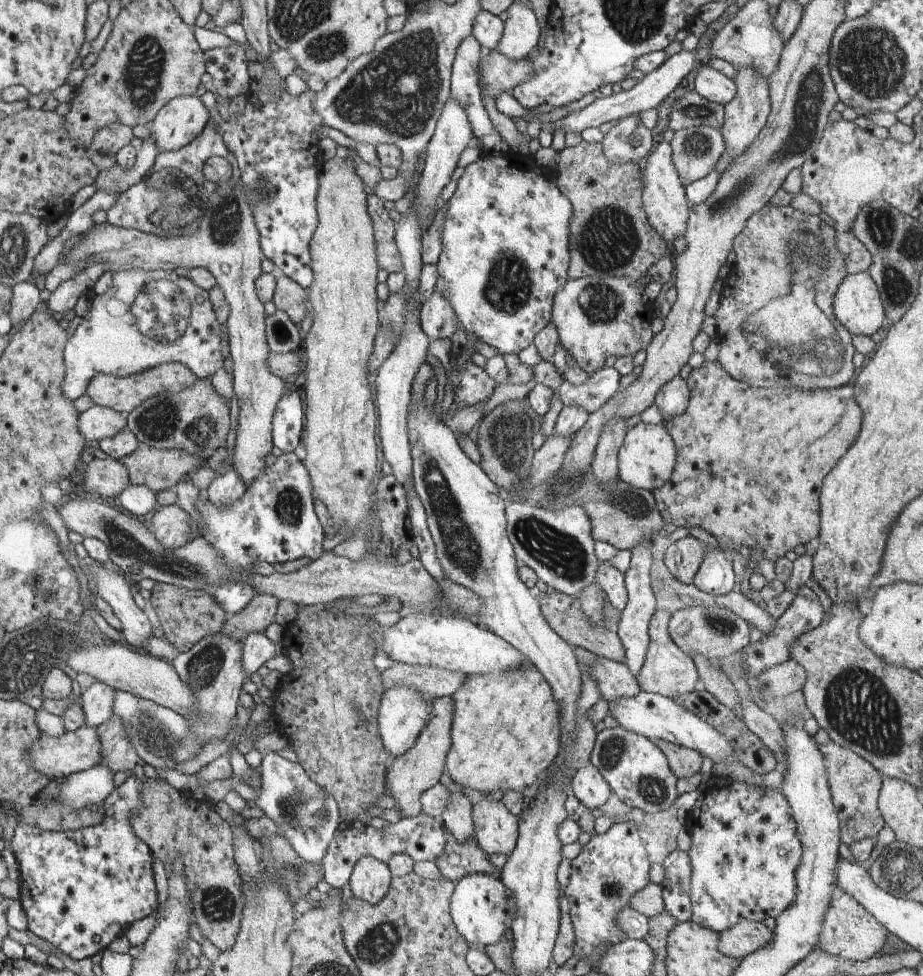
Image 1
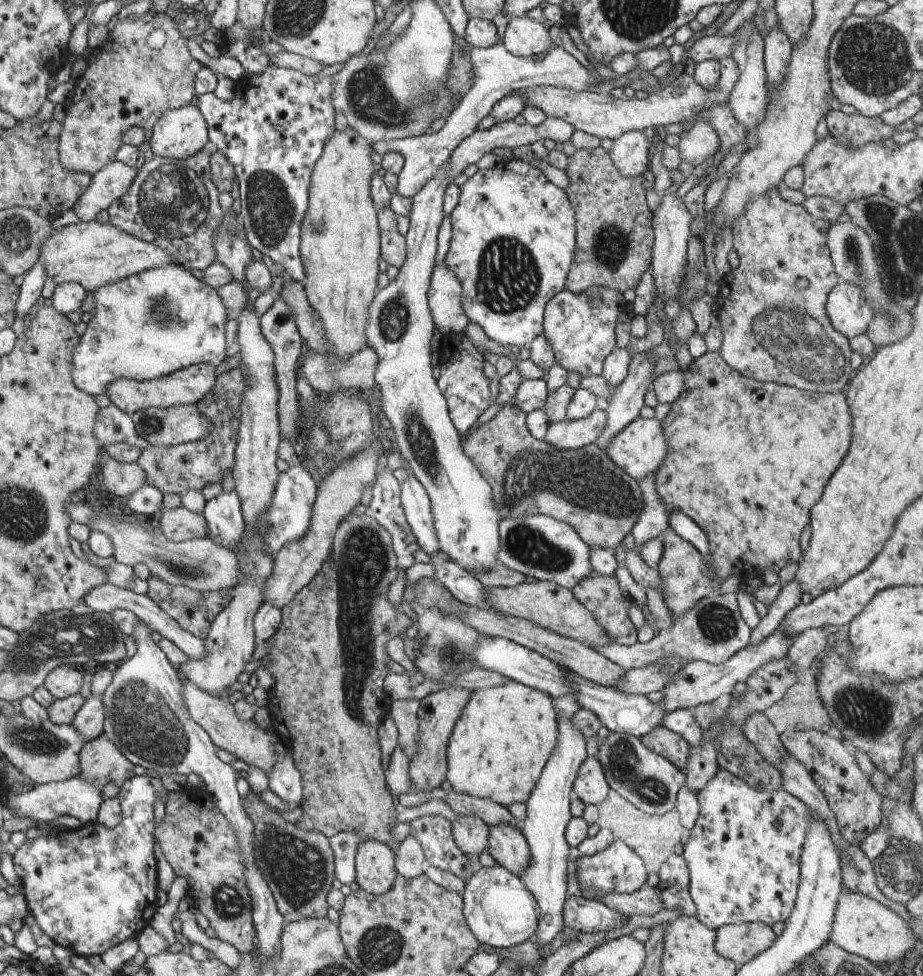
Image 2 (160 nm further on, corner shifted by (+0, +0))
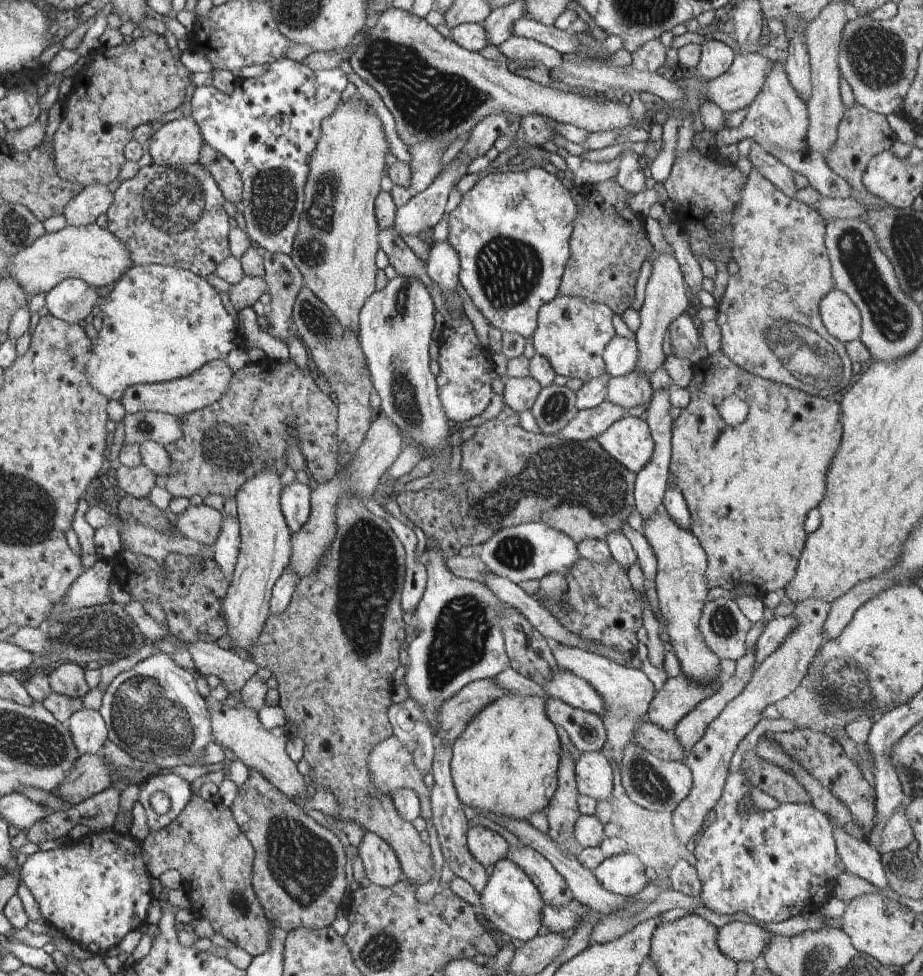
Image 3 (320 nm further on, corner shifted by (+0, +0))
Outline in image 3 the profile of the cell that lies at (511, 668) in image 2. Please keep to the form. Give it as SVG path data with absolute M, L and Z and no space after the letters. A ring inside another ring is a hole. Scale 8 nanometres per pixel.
M555 670L550 682L541 686L545 696L561 700L564 704L603 718L605 704L589 684L579 676L567 670Z

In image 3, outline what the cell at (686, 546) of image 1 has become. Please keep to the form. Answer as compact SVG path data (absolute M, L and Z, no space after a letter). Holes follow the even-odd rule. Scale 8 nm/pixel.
M662 506L649 520L642 522L641 532L655 556L654 585L657 606L661 617L667 622L668 642L673 647L674 655L679 661L680 673L697 683L703 683L706 686L713 684L717 689L722 674L720 660L705 646L701 632L697 628L701 608L706 602L709 590L709 586L705 583L705 552L690 530L677 526Z

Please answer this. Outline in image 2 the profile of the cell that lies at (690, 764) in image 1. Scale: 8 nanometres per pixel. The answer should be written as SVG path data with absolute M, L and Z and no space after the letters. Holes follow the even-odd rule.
M661 724L654 726L647 734L640 737L639 740L655 754L666 758L679 770L684 770L690 745L680 735L673 733L673 731L668 730Z

